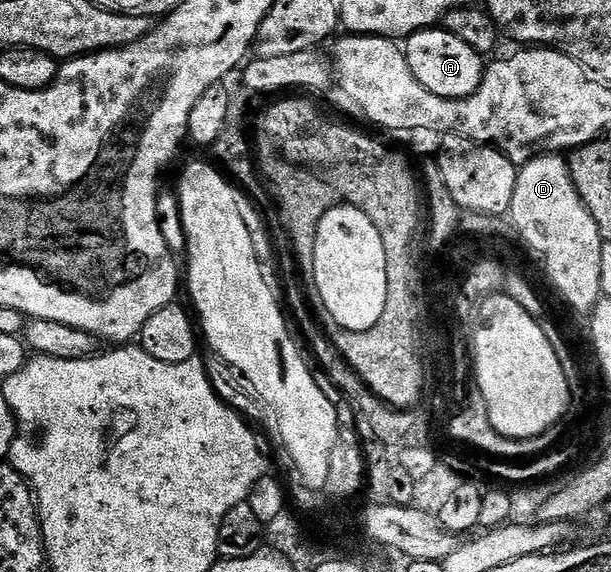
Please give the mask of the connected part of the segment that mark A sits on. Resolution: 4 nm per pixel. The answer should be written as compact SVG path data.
M446 27L426 28L423 32L414 32L412 36L406 37L405 55L409 62L409 70L413 70L417 82L421 82L425 90L441 98L469 98L483 81L484 57L479 56L477 50L473 50L473 46L461 42L461 38L457 38L455 33Z

